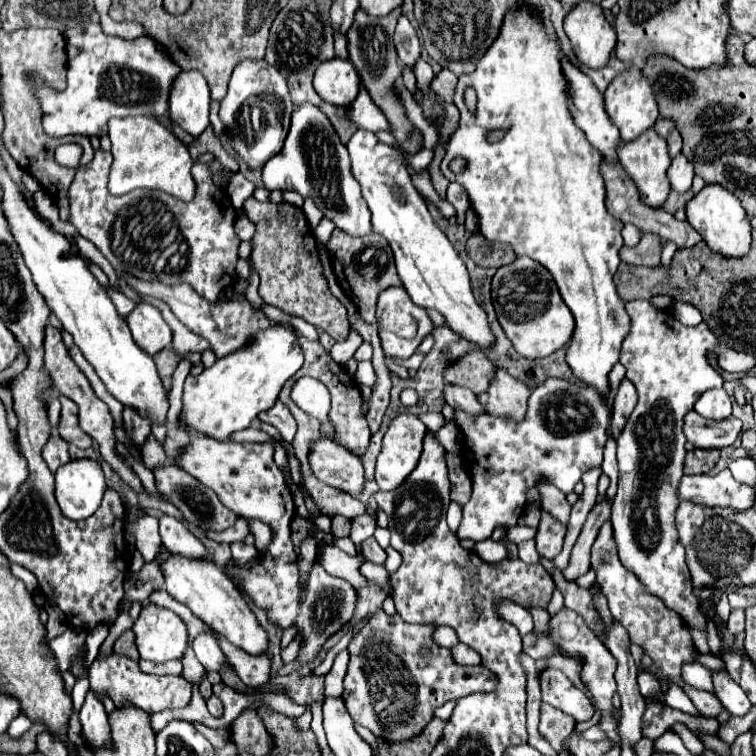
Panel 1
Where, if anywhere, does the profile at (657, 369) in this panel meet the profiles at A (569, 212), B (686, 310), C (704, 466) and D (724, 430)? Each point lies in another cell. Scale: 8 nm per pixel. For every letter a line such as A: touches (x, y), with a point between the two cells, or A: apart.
A: touches (628, 332)
B: touches (684, 323)
C: touches (684, 462)
D: touches (682, 424)

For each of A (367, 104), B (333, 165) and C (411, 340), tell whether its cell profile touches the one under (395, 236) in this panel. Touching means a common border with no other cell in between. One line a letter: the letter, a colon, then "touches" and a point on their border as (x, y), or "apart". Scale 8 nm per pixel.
A: touches (366, 130)
B: touches (359, 187)
C: touches (412, 300)

